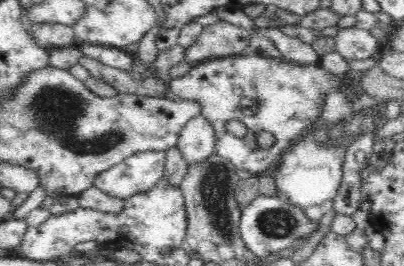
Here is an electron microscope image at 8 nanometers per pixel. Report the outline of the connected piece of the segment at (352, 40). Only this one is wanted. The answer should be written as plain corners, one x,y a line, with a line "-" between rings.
355,26
339,29
334,38
336,51
346,61
367,59
372,57
382,47
381,43
375,39
369,30
362,30

